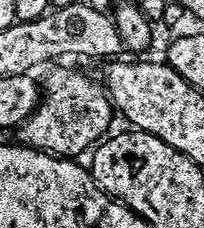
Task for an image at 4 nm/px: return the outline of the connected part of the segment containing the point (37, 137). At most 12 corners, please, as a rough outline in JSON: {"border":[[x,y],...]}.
{"border":[[50,71],[17,141],[78,158],[107,135],[107,91]]}

